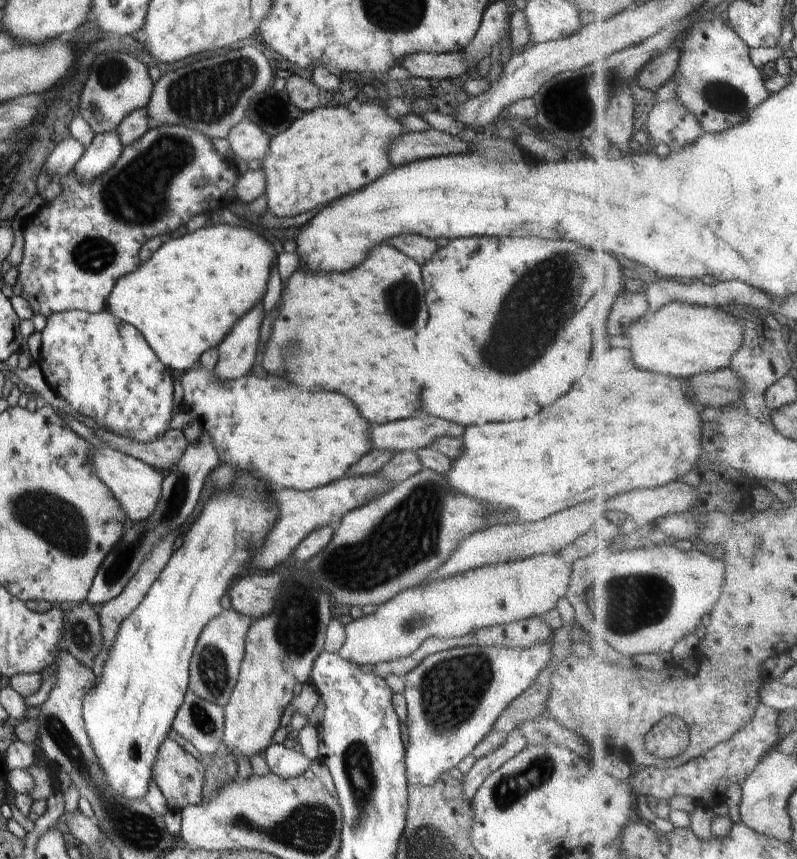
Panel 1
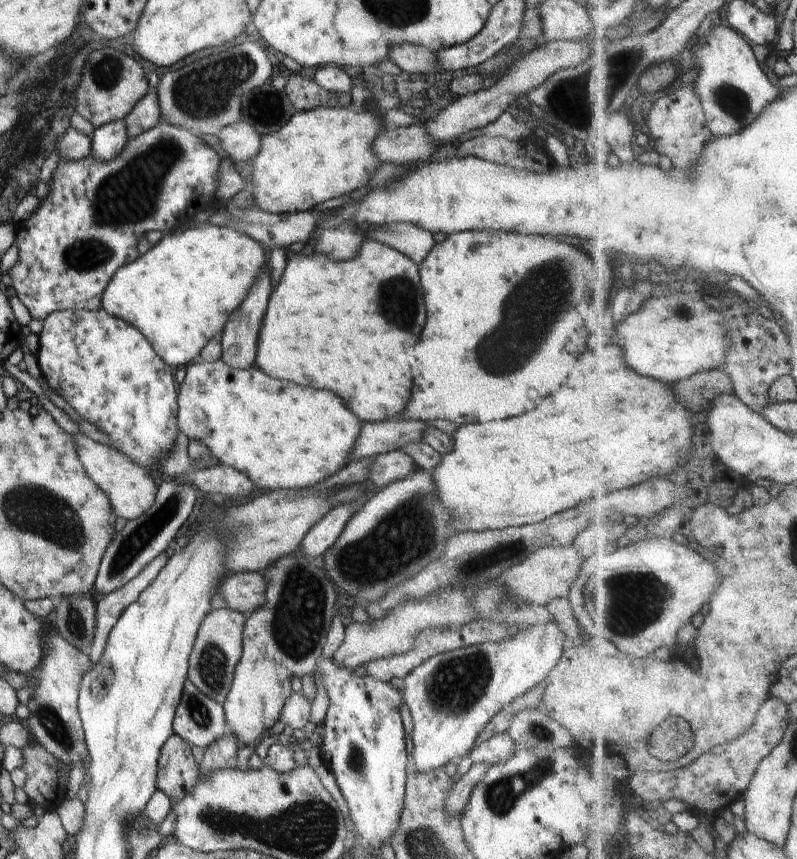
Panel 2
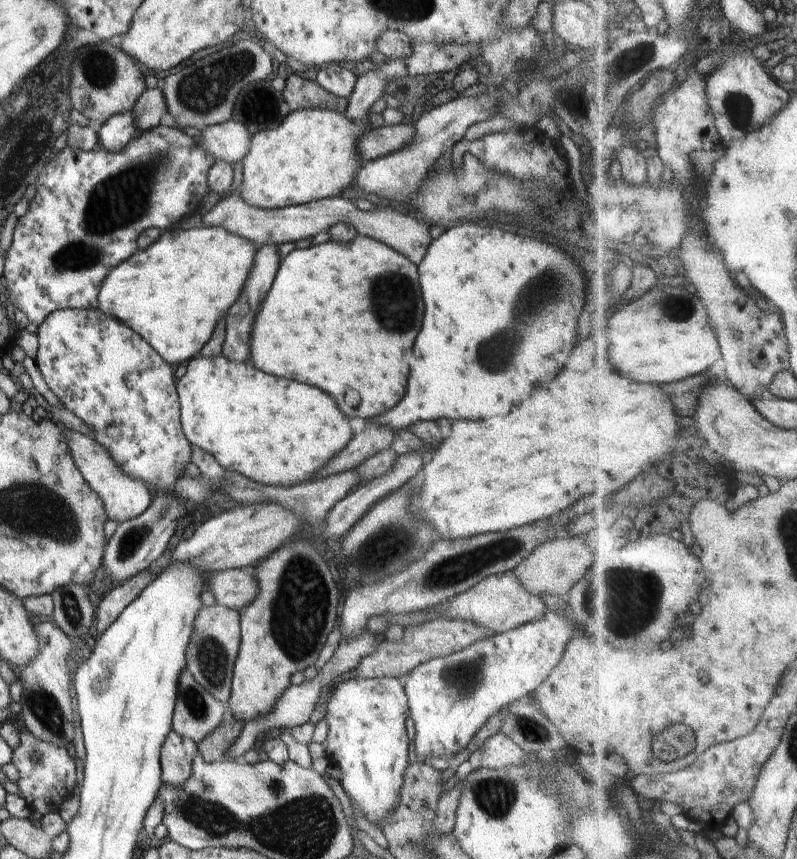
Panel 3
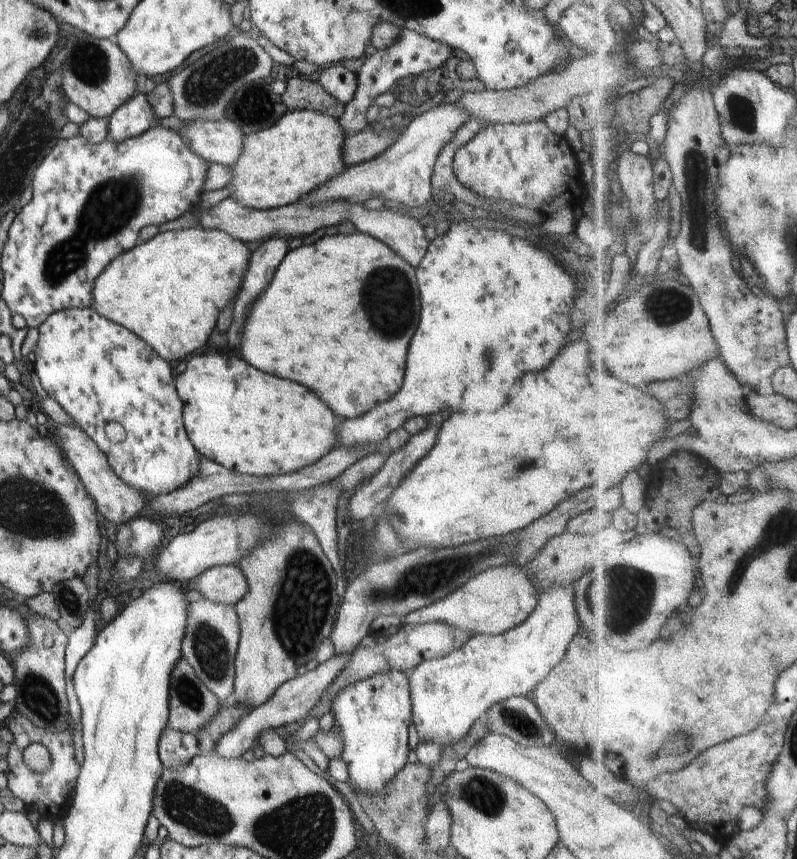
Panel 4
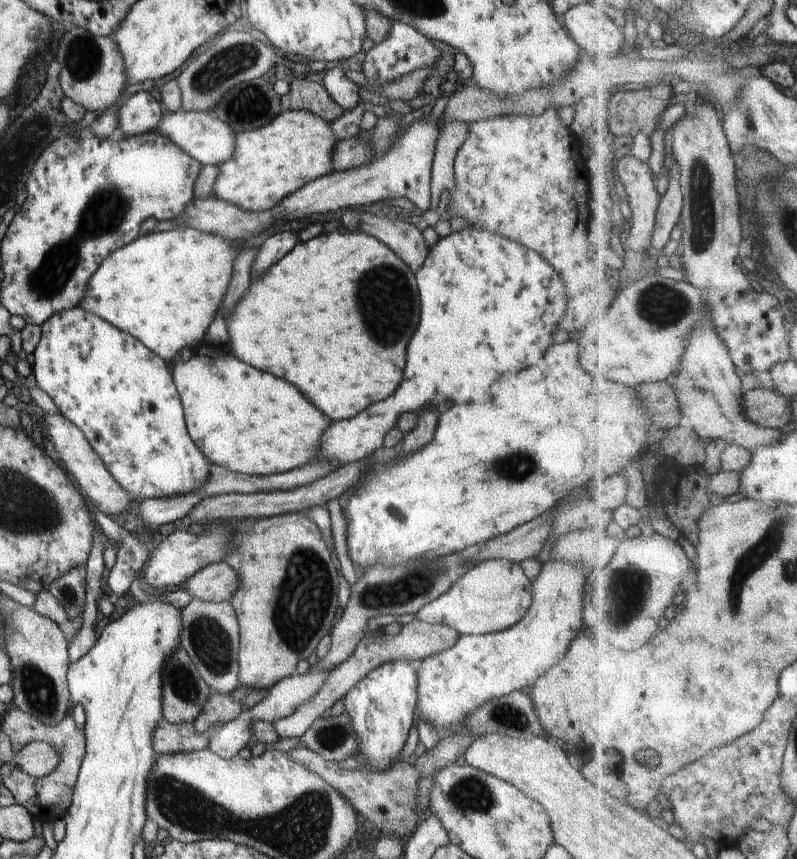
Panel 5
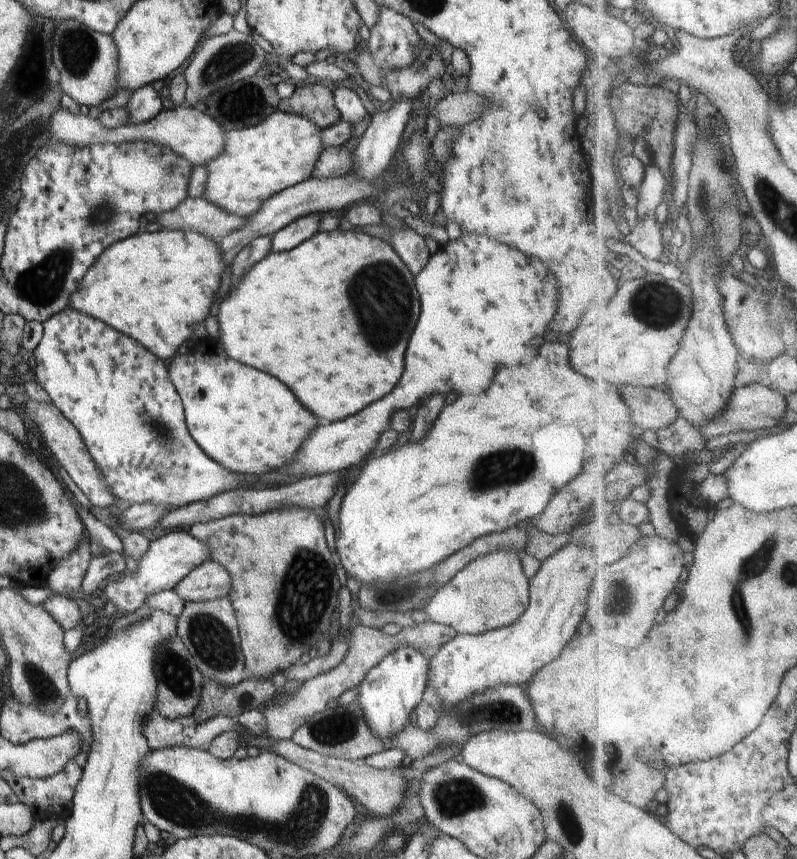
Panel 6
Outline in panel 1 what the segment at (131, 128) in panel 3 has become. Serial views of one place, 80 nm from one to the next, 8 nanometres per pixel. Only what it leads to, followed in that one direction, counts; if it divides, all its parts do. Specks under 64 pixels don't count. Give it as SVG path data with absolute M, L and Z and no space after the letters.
M117 130L95 134L92 144L84 151L71 172L80 184L91 183L116 164L123 148L120 139L117 138Z

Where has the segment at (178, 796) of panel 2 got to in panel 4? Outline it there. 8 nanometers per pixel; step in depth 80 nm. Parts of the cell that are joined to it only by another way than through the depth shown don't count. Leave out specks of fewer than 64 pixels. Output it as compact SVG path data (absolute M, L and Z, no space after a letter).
M166 727L159 740L159 757L162 766L170 771L180 771L189 761L200 754L197 738Z

